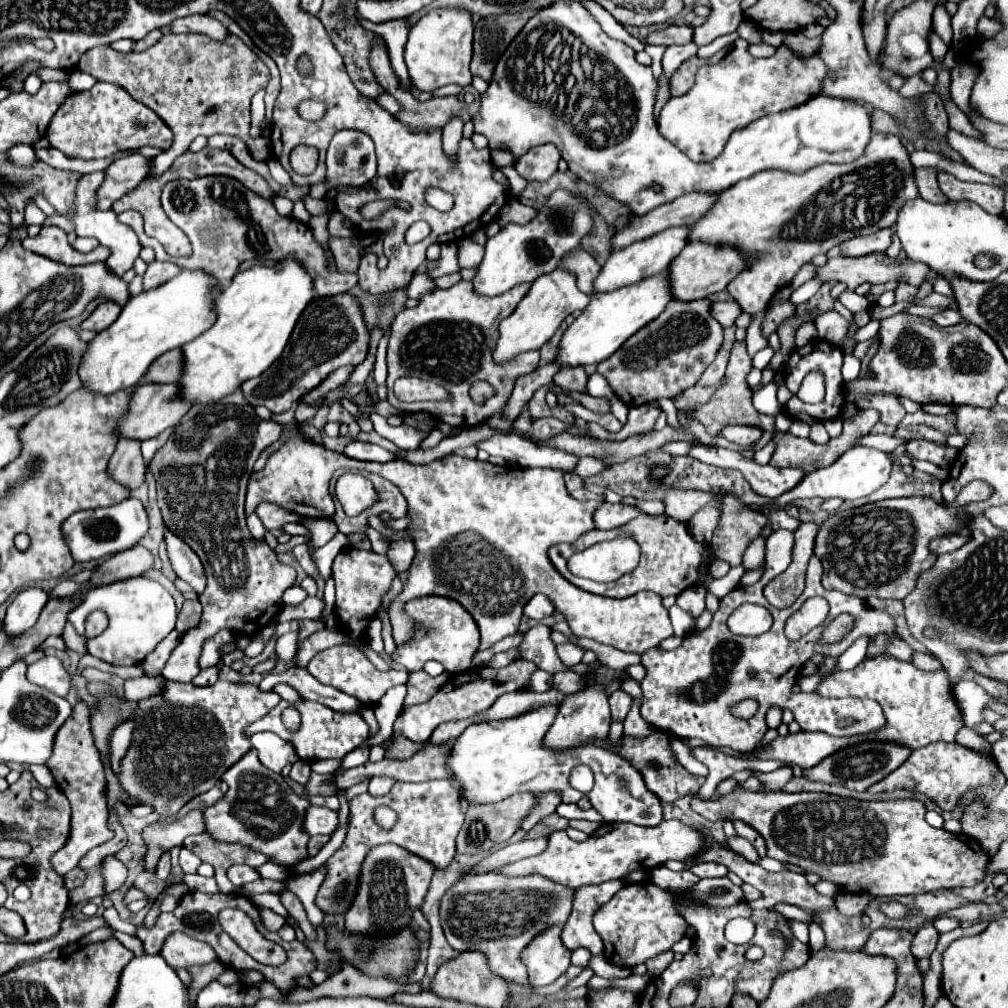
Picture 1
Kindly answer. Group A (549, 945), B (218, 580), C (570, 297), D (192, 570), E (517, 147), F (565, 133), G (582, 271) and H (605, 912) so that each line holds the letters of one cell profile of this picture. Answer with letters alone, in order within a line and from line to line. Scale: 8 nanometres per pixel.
A
B
C
D
E F
G
H

